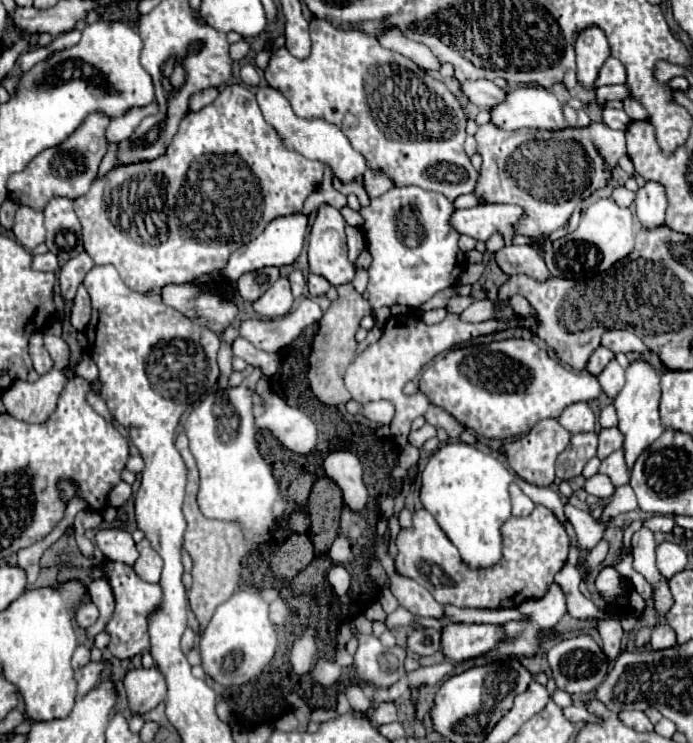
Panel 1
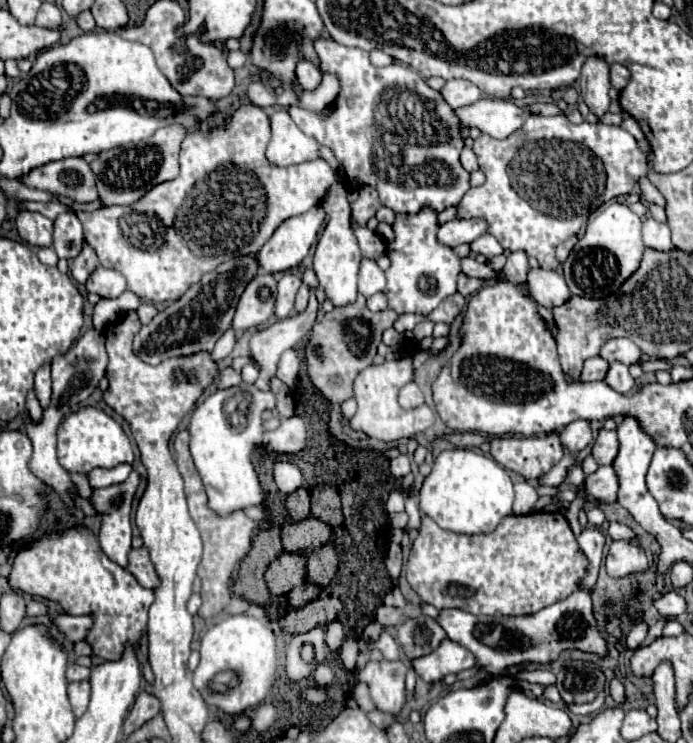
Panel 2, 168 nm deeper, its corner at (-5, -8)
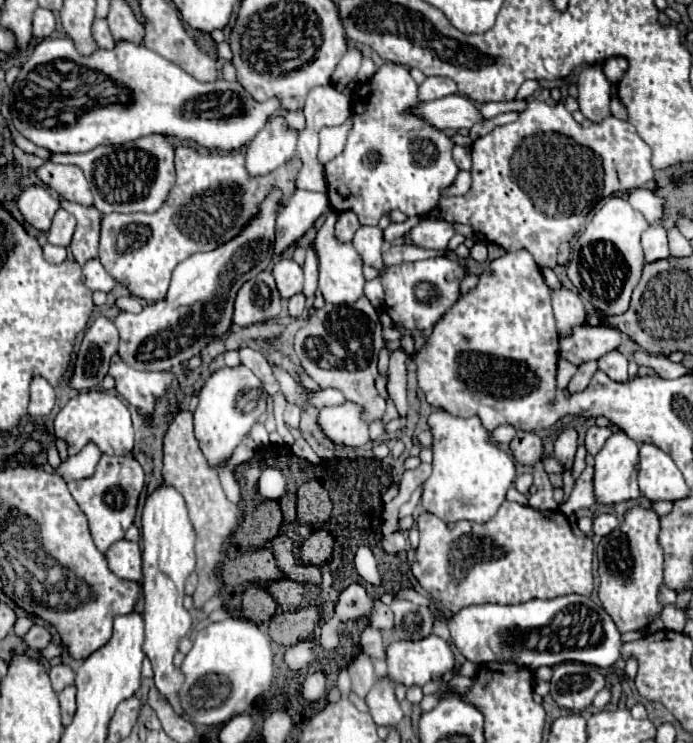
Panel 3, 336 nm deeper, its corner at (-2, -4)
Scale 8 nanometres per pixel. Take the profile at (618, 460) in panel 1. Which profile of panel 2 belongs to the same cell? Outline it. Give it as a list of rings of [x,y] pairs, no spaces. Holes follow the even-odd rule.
[[[600,465],[596,473],[586,477],[586,493],[598,503],[614,503],[618,493],[618,477],[612,465]]]

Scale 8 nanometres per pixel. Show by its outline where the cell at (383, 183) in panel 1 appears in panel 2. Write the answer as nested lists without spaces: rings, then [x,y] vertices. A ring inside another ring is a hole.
[[[362,187],[358,191],[358,199],[352,203],[352,229],[366,227],[366,223],[376,215],[378,207],[378,193],[372,187]]]

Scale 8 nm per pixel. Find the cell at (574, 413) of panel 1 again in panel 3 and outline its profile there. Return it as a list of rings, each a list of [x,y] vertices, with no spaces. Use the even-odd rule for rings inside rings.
[[[569,427],[565,431],[561,431],[561,435],[557,437],[555,441],[555,459],[565,465],[565,473],[563,473],[563,491],[565,491],[565,497],[569,497],[569,493],[573,491],[573,477],[571,477],[571,465],[573,465],[573,457],[575,457],[575,451],[577,451],[577,439],[579,439],[579,433]]]

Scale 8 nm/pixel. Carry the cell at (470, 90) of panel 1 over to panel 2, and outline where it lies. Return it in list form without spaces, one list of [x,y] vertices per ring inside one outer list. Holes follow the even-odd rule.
[[[450,79],[450,81],[446,81],[444,87],[440,89],[440,93],[442,93],[442,97],[446,99],[446,103],[452,109],[472,105],[478,99],[482,99],[482,95],[484,95],[476,85],[472,85],[466,79]]]

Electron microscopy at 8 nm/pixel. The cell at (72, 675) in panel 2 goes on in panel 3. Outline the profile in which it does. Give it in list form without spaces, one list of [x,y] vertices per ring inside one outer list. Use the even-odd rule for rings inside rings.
[[[55,665],[55,667],[51,667],[49,675],[51,675],[51,683],[53,683],[53,687],[55,687],[57,693],[63,691],[67,685],[75,683],[75,671],[71,667],[67,667],[67,665]]]

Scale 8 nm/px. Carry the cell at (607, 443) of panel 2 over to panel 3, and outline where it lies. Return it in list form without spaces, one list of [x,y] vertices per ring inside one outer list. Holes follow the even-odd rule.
[[[593,425],[593,427],[589,427],[587,429],[587,437],[585,437],[585,447],[587,447],[587,451],[591,453],[591,455],[597,455],[601,449],[603,449],[603,445],[605,445],[605,441],[611,437],[611,429],[609,427],[597,427],[597,425]]]

